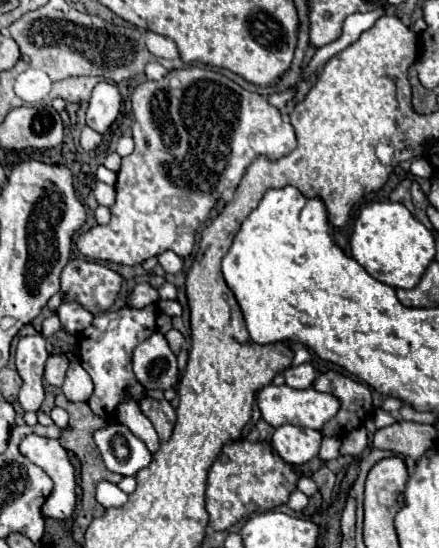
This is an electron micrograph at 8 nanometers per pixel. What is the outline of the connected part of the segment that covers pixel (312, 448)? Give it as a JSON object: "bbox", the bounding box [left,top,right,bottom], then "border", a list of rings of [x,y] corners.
{"bbox":[272,425,322,465],"border":[[[282,425],[272,435],[272,447],[276,453],[294,465],[302,465],[308,459],[314,459],[320,451],[322,433],[316,429],[296,427],[296,425]]]}

